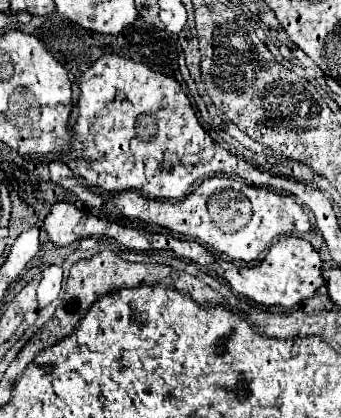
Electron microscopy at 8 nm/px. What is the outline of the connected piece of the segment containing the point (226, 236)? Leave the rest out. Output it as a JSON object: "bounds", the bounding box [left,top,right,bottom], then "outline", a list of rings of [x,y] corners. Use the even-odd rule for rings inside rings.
{"bounds":[108,177,310,261],"outline":[[[214,177],[204,181],[196,191],[192,191],[184,201],[156,201],[140,197],[138,193],[118,193],[114,197],[108,197],[108,205],[114,201],[114,211],[128,217],[138,219],[144,223],[166,227],[180,235],[196,237],[196,241],[226,253],[230,259],[236,261],[254,261],[258,255],[280,235],[296,235],[306,233],[310,229],[310,219],[304,213],[304,209],[294,201],[294,197],[280,195],[274,191],[266,191],[260,187],[246,185],[240,179],[228,179],[228,177]],[[220,187],[220,189],[216,189]],[[234,195],[234,197],[230,197]],[[212,221],[248,221],[240,233],[220,233]]]}

